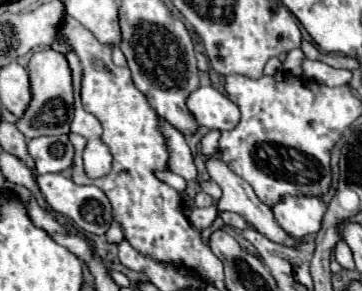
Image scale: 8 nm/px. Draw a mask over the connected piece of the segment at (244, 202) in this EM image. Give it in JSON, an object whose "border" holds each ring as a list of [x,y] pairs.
{"border":[[[207,157],[205,167],[207,167],[211,181],[215,181],[223,189],[223,195],[217,203],[219,211],[239,213],[243,219],[253,223],[259,233],[263,233],[265,237],[269,237],[275,243],[283,243],[289,247],[295,245],[295,239],[289,237],[277,225],[271,209],[257,199],[251,185],[245,183],[239,175],[235,175],[219,157]]]}

